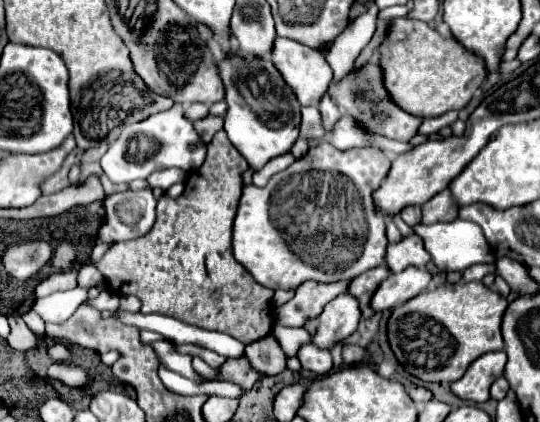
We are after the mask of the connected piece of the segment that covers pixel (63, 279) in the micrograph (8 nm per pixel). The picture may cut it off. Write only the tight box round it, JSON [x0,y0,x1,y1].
[36,270,76,298]

